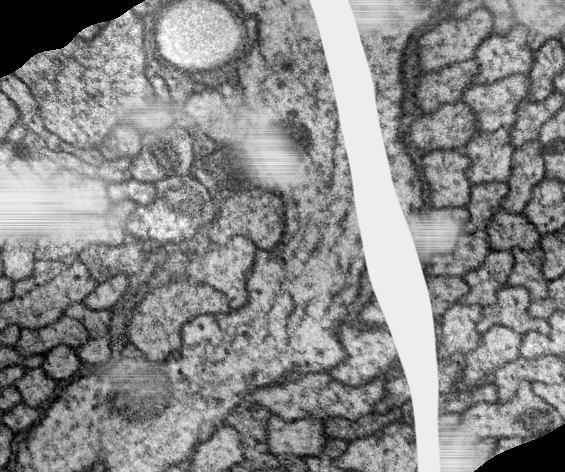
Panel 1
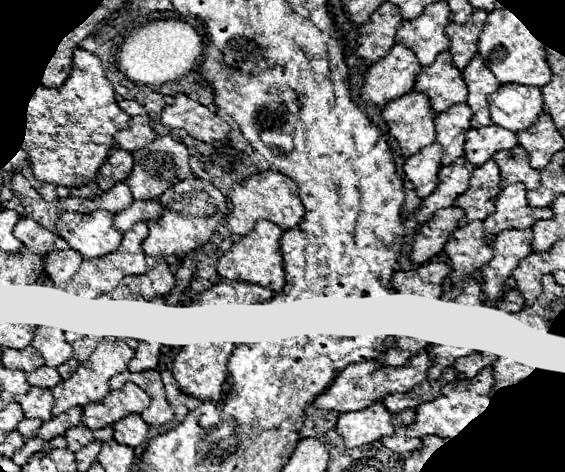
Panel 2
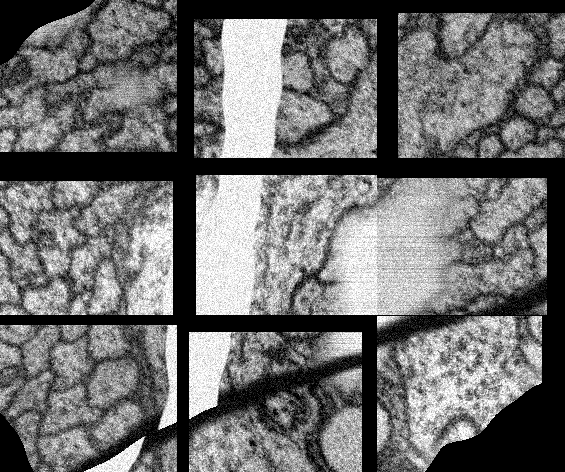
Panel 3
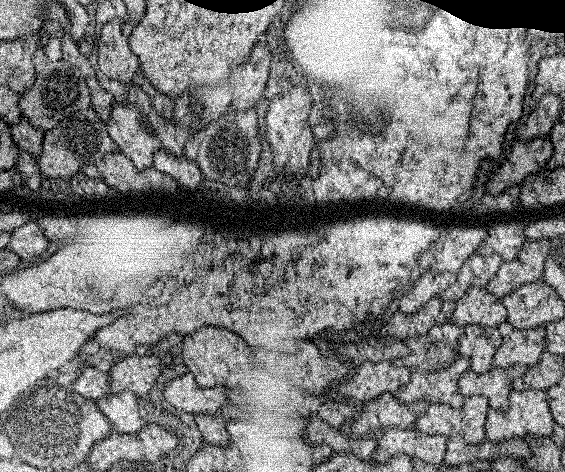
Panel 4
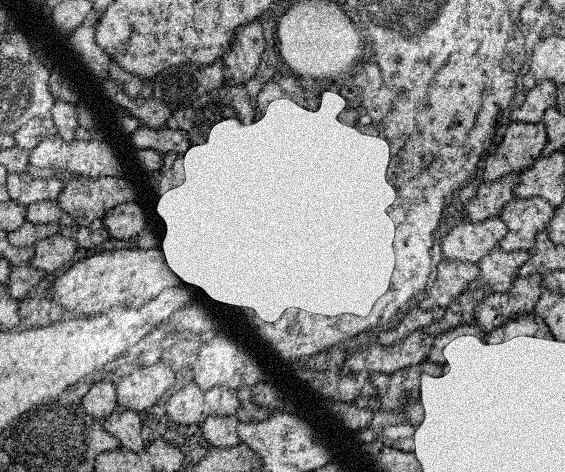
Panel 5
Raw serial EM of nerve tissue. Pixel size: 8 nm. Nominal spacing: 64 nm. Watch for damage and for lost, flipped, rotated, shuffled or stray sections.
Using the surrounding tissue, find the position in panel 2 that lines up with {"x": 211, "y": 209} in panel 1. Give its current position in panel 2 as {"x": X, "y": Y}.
{"x": 224, "y": 206}

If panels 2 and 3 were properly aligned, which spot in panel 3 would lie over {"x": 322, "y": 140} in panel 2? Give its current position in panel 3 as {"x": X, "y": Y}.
{"x": 246, "y": 364}

